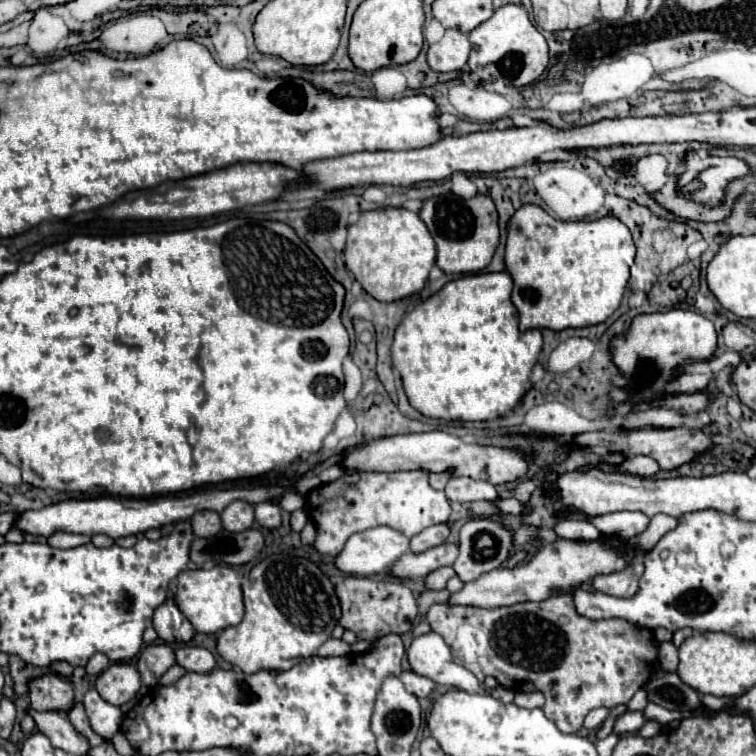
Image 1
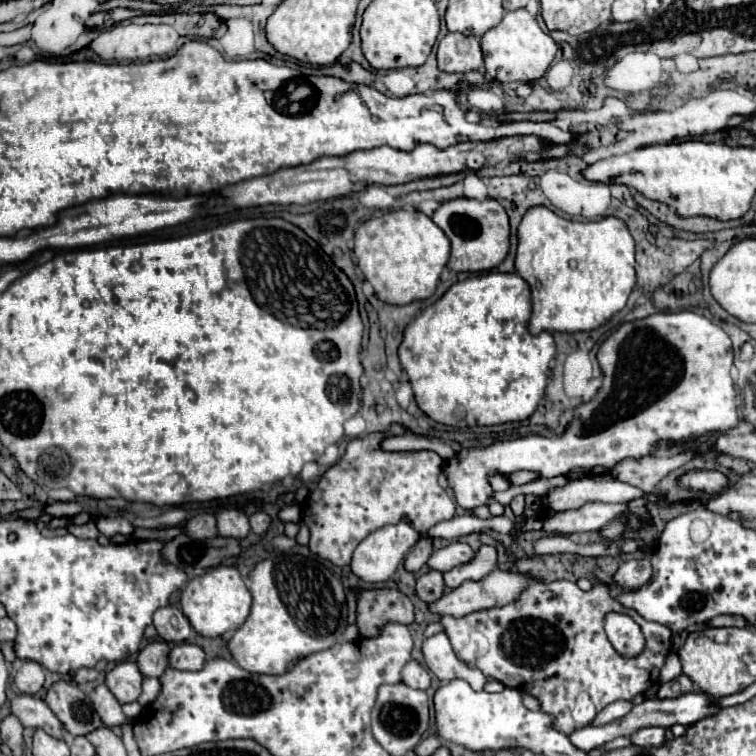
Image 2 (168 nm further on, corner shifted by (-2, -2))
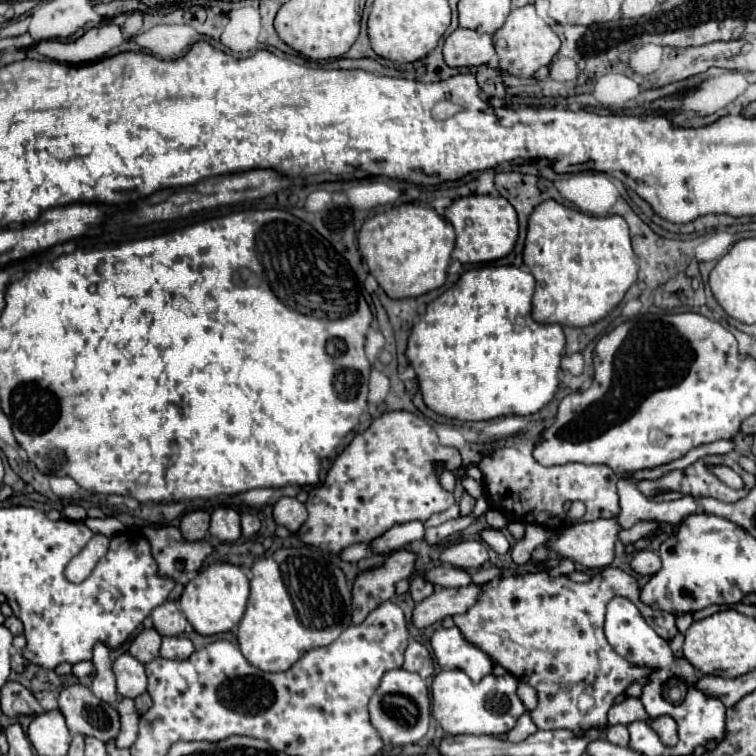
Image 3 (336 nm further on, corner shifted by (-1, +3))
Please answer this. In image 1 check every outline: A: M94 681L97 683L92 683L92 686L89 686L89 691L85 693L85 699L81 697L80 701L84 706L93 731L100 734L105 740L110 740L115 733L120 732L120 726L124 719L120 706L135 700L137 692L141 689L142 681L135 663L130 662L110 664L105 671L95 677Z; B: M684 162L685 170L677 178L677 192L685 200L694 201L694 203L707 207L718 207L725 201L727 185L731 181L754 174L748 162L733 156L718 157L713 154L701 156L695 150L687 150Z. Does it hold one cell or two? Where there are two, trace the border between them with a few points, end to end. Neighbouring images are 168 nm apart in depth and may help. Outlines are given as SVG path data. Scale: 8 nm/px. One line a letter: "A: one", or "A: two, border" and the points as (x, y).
A: two, border (91, 686), (106, 700), (119, 706)
B: one

